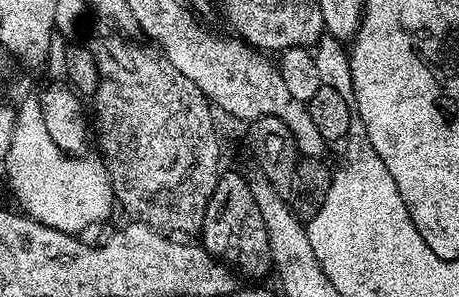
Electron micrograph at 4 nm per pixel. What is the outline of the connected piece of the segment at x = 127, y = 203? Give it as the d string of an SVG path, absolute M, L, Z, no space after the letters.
M108 30L105 36L96 36L90 41L91 50L100 71L100 85L98 86L100 95L94 98L99 103L99 109L94 113L94 121L100 125L104 150L108 152L112 170L112 173L108 176L112 183L112 195L115 203L119 207L121 204L132 215L129 217L133 221L148 224L151 228L156 228L159 232L165 234L179 234L184 238L192 238L199 233L202 222L206 218L206 202L210 202L210 198L214 194L214 186L218 182L222 171L222 165L220 165L220 136L216 133L215 122L212 121L213 109L210 107L210 101L202 94L202 90L198 90L198 86L194 86L194 82L190 82L190 78L178 74L178 70L174 70L174 66L170 66L168 59L159 51L153 50L151 47L148 47L149 49L143 48L140 44L128 44L128 40L127 35L115 30Z

